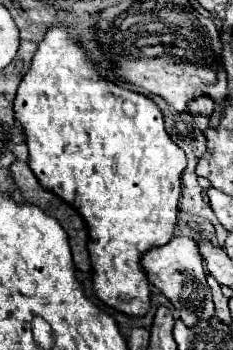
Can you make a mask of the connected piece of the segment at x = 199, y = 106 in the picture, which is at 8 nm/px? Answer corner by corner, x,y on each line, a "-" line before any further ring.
198,97
196,101
190,103
188,111
192,115
204,115
204,117
210,117
212,111
214,111
214,101
210,97

